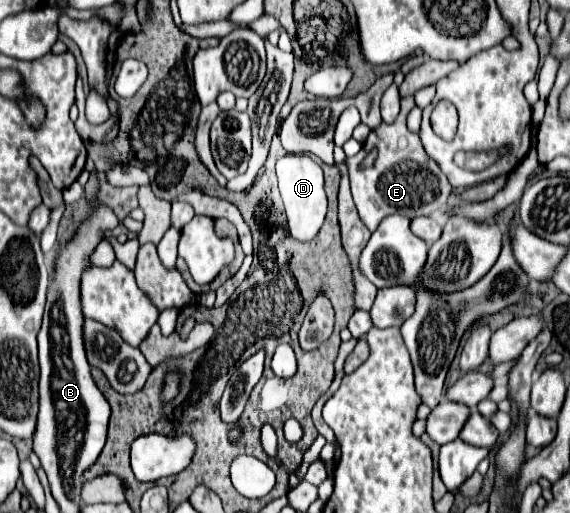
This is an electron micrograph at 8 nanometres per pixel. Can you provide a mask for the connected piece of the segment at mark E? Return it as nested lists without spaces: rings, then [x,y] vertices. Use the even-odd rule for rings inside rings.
[[[402,97],[402,109],[394,123],[380,123],[374,127],[364,141],[358,155],[348,157],[344,163],[350,173],[350,189],[358,209],[360,219],[370,231],[376,231],[378,223],[386,215],[408,215],[410,219],[420,215],[436,215],[446,207],[448,197],[452,193],[450,181],[442,177],[438,165],[426,155],[420,139],[416,133],[410,133],[406,127],[406,115],[414,107],[414,97]],[[370,149],[378,149],[378,159],[368,169],[358,169],[360,161],[368,155]]]

